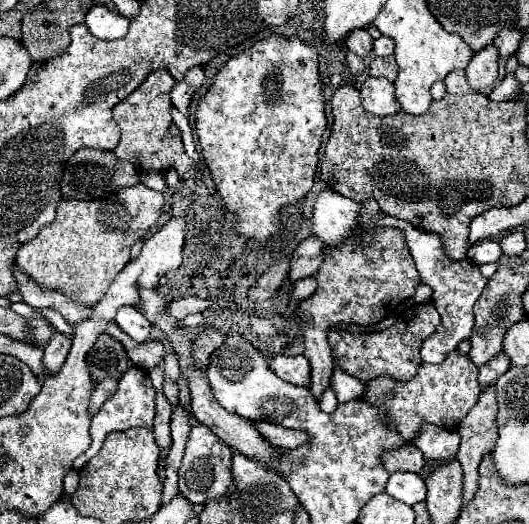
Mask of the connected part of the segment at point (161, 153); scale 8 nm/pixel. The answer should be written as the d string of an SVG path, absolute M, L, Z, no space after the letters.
M159 68L151 72L145 82L131 92L123 102L119 102L113 108L113 118L121 128L121 140L119 146L113 150L121 160L131 162L139 172L145 172L149 168L165 172L169 166L175 166L179 176L185 180L195 174L195 162L185 154L183 142L175 136L167 134L167 128L171 124L171 86L173 76L167 68Z

